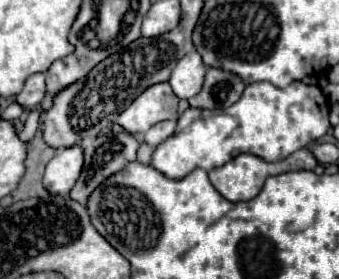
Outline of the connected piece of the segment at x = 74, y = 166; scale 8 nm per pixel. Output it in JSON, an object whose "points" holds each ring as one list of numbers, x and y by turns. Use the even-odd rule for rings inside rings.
{"points":[[81,146,57,150,57,154,51,158,51,162,45,168,45,176,43,176,45,190,51,194,67,196,73,184,77,182,81,168,83,168]]}

